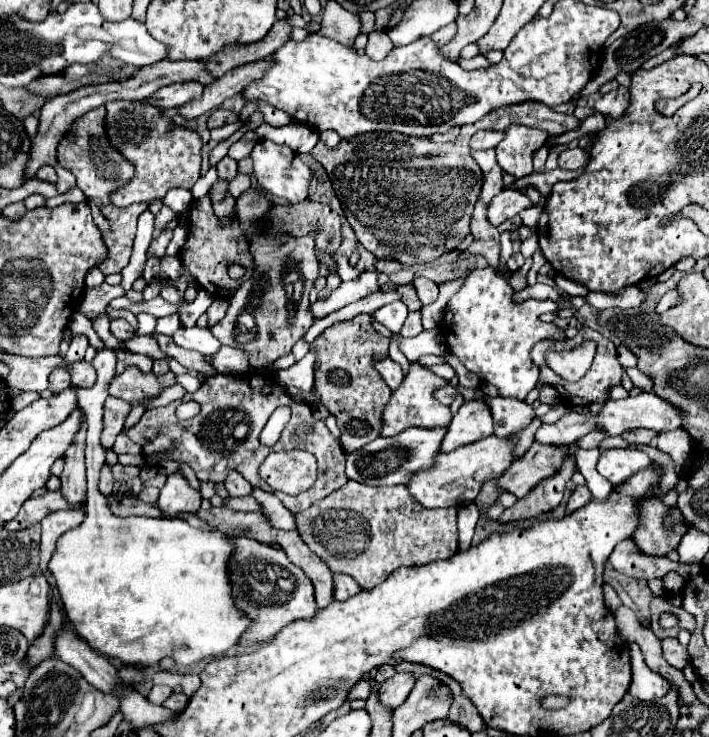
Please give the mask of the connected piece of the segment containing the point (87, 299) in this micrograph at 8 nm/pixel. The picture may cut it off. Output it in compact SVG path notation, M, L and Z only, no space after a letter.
M104 282L100 286L86 288L78 304L78 312L82 312L90 320L96 320L100 316L106 316L108 302L118 296L122 296L122 286L110 286Z

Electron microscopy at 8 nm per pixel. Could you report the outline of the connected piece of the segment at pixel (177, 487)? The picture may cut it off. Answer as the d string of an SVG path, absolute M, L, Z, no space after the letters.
M172 474L168 476L168 482L160 492L158 508L164 512L166 518L176 518L182 512L196 514L200 510L200 502L202 502L200 492L192 490L188 480L182 478L180 474Z

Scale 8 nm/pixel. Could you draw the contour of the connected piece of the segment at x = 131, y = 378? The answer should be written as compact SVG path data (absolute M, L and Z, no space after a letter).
M128 368L124 370L124 374L118 374L112 378L112 382L108 384L108 392L112 396L118 396L130 402L130 414L128 414L126 426L134 426L146 410L146 400L156 398L172 382L176 384L174 372L156 376L156 374L140 374L140 370L136 368Z

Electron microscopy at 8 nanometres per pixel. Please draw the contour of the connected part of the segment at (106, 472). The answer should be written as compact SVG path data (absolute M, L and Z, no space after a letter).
M104 466L102 472L100 472L100 492L102 492L104 496L110 496L110 494L112 494L112 486L114 486L112 470L110 470L110 466Z

